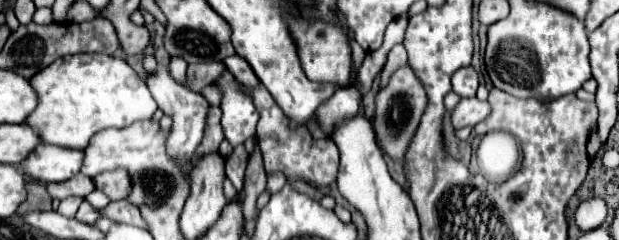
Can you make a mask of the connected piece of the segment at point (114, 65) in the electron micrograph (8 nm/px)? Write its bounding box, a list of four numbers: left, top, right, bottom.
[26,55,156,149]

